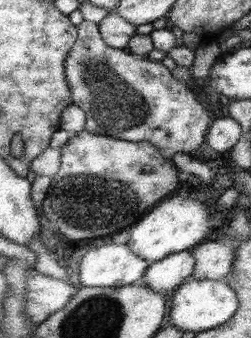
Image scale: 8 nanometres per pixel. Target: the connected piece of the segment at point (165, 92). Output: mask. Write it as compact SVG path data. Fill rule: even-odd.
M83 20L77 30L77 40L64 62L64 73L72 93L73 104L86 114L85 131L132 143L150 143L170 159L174 153L194 154L206 141L210 116L204 105L196 101L193 87L178 82L161 62L152 62L146 56L106 45L95 23Z

